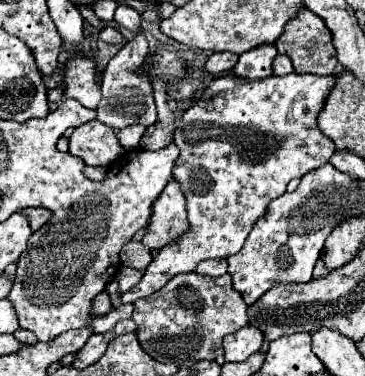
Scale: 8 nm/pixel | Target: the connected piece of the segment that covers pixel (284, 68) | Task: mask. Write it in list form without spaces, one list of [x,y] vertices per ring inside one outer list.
[[[277,55],[277,57],[273,59],[273,73],[275,73],[275,75],[289,75],[289,73],[293,73],[291,61],[289,61],[285,55]]]

